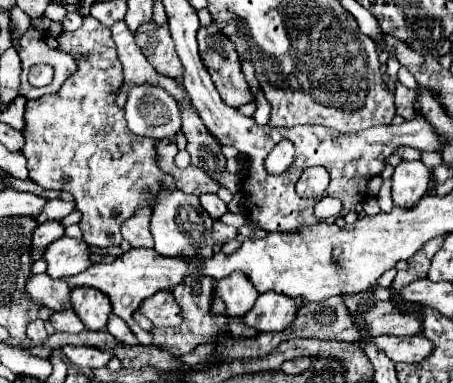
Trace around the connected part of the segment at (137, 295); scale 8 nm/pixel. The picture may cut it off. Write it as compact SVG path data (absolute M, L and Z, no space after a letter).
M132 248L128 252L124 252L122 256L118 256L112 264L102 264L102 262L96 262L92 264L88 270L76 274L76 276L68 276L64 278L64 282L68 284L70 290L74 288L80 288L80 286L88 286L88 288L96 288L100 292L104 292L110 302L112 302L112 308L114 312L124 318L124 322L132 328L132 332L136 334L138 342L140 344L152 344L152 338L146 330L142 330L134 320L132 320L132 314L134 310L138 308L138 304L152 296L154 292L158 292L160 288L172 288L176 286L186 274L188 274L188 268L194 268L194 264L188 266L186 260L182 258L166 258L162 254L156 254L156 250L146 250L146 248Z

